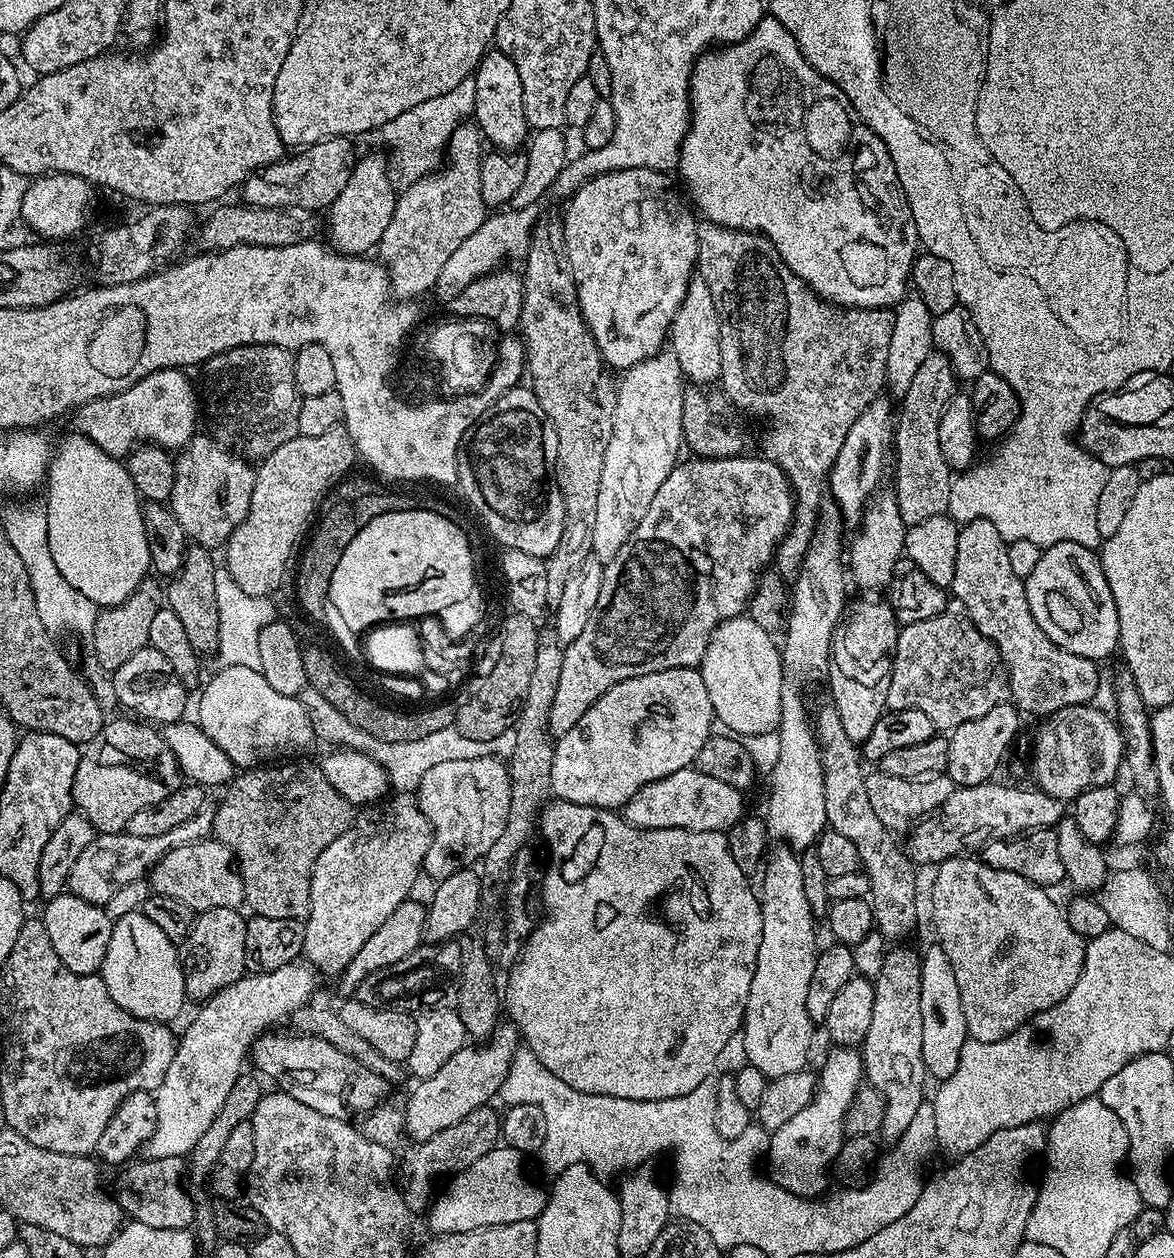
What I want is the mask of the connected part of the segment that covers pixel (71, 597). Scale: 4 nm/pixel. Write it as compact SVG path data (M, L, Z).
M43 503L20 504L8 512L8 521L3 525L10 538L10 546L18 550L18 558L26 566L26 574L30 574L30 590L34 590L34 606L38 606L38 618L42 618L42 626L53 634L73 628L84 638L91 637L96 621L98 605L90 602L86 594L78 594L66 578L62 578L62 570L58 570L54 558L50 554L48 541L48 509Z

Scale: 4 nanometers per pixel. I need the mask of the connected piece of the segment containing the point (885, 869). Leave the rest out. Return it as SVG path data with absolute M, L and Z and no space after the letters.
M831 702L825 703L820 713L815 713L814 727L822 758L828 828L854 842L858 850L860 867L870 878L870 903L875 927L886 941L903 941L900 939L910 935L916 924L917 869L901 841L899 844L896 841L899 839L874 815L870 798L866 795L866 768L863 768L861 749L846 735L842 718L838 718L836 707Z

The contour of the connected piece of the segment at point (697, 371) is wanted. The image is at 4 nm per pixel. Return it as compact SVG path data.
M699 278L688 283L686 298L678 306L678 314L670 329L670 350L678 358L678 366L689 381L704 384L707 380L719 381L722 370L722 346L720 345L720 319L714 310L714 298L710 298L710 286Z

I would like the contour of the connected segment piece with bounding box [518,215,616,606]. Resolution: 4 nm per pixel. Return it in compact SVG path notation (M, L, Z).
M559 215L548 216L537 220L536 227L532 229L532 240L528 243L528 254L523 257L522 279L524 281L524 297L522 298L522 314L520 315L519 335L524 341L526 353L526 376L530 381L532 393L538 398L544 413L548 415L548 421L554 426L558 434L558 458L556 459L556 480L560 484L560 493L564 503L564 525L562 526L562 538L558 538L558 546L546 557L544 569L546 570L546 594L548 595L549 605L555 606L562 598L562 590L566 586L568 579L580 569L584 563L592 556L592 539L594 538L594 522L598 515L598 486L602 482L602 461L606 458L606 446L610 446L610 434L612 433L612 423L614 422L614 406L616 405L616 384L611 380L609 369L604 363L602 354L594 342L592 332L588 328L588 323L584 321L584 315L578 302L578 290L574 282L572 267L568 261L568 251L564 245L564 222Z

